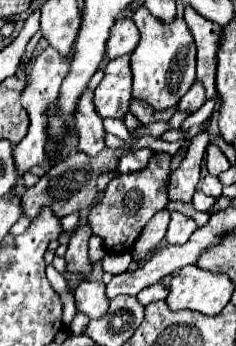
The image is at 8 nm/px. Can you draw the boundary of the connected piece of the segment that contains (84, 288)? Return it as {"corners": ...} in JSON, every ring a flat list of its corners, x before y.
{"corners":[[90,279,80,283,74,291,76,309,86,313,88,317,102,317,108,311,108,299,106,299,106,287,104,283,92,283]]}

